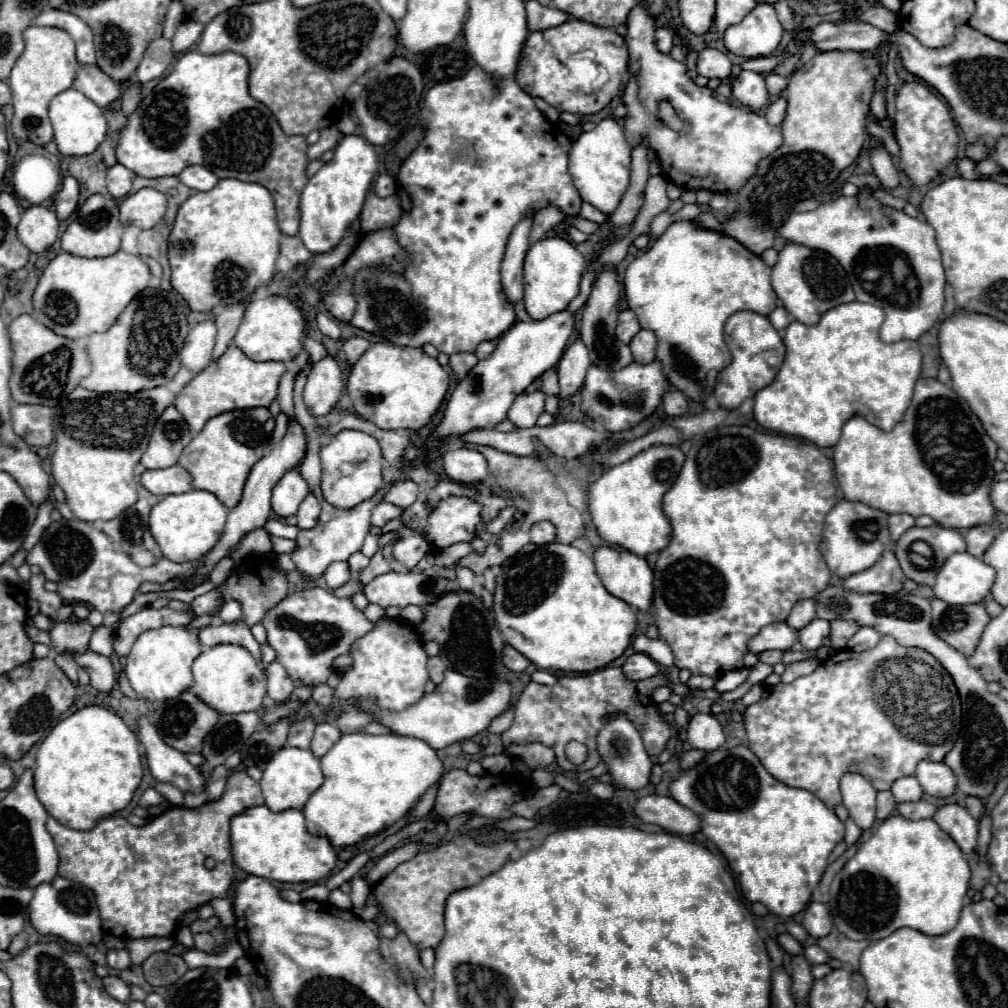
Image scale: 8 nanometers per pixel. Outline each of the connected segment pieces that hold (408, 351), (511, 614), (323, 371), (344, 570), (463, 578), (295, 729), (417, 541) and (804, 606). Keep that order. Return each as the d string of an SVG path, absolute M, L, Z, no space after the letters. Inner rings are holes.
M391 342L373 344L351 368L347 378L347 392L353 402L353 410L375 422L385 430L419 430L423 428L449 390L449 374L437 362L423 352L423 348L397 346Z
M527 544L501 564L495 588L495 620L505 644L519 650L541 670L555 672L595 672L619 658L635 634L635 610L609 594L601 584L593 560L569 544Z
M325 356L311 366L303 398L313 416L325 416L343 394L343 370L333 356Z
M347 562L329 564L329 568L325 572L325 580L327 580L327 586L329 588L339 588L345 582L349 582L351 578L353 578L353 572L349 570L349 564Z
M455 568L455 573L458 587L465 592L477 594L484 587L484 577L473 574L467 568Z
M297 720L295 724L291 724L289 728L289 740L287 746L295 746L295 748L309 748L311 738L313 738L313 730L315 730L315 722L313 720Z
M409 534L393 544L393 556L407 570L411 570L429 550L429 544L423 534Z
M807 598L807 600L801 600L799 604L795 604L795 608L791 610L791 614L787 618L787 624L791 628L795 628L795 630L801 630L813 618L815 618L815 600L813 598Z

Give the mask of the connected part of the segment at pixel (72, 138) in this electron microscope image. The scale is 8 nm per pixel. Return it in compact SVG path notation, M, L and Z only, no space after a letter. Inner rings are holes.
M69 88L55 96L49 106L49 118L55 130L55 142L59 146L59 152L63 156L85 156L95 152L95 148L105 140L107 120L103 110L91 102L87 96L83 96L79 90Z

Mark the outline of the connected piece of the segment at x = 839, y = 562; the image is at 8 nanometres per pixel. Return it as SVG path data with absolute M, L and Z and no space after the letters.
M841 500L827 516L827 530L825 530L825 542L823 542L823 554L829 570L839 576L847 578L851 574L863 572L879 560L879 556L891 546L891 534L887 528L887 514L881 510L875 510L861 502L849 502Z

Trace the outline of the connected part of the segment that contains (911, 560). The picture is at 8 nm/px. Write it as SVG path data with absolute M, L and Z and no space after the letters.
M939 524L929 526L929 528L913 526L895 542L893 552L895 552L895 558L899 560L899 566L903 568L903 574L909 580L913 580L917 584L923 584L923 586L933 586L935 576L937 576L939 568L945 564L945 560L951 554L965 552L965 540L957 530L945 528L945 526L939 526Z

